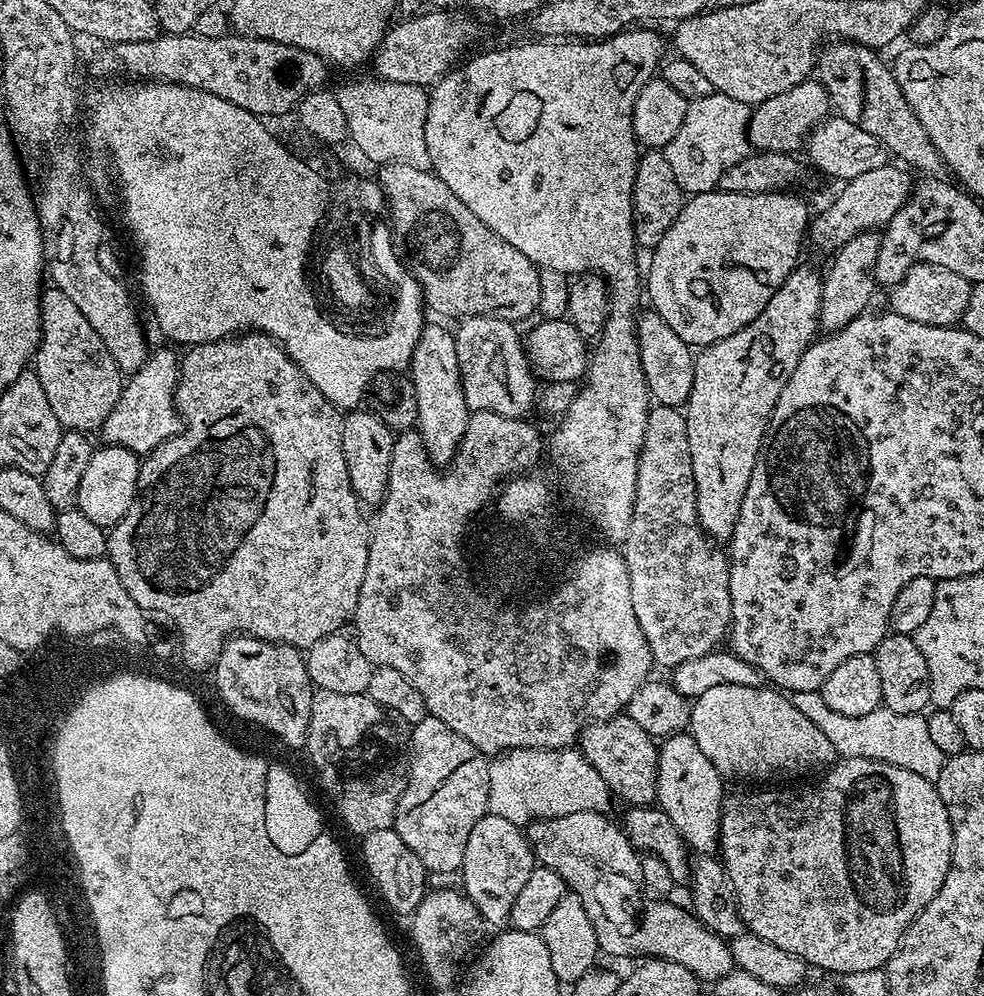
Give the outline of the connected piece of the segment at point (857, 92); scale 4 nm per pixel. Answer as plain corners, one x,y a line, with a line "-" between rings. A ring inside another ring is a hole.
851,42
829,43
819,53
818,72
821,74
819,73
818,79
821,86
826,90
835,115
846,118
846,122
854,122
854,126
866,130
866,134
874,134
874,138
878,138
878,142
883,144
897,161
903,162
909,169
917,168
920,174
939,173
942,168
942,161
938,150
934,150
934,142
930,142
926,128
922,126
922,122
918,122
914,110
910,110
910,102
906,102
906,98
898,86
895,71
889,65
887,68
876,56
879,55
873,49

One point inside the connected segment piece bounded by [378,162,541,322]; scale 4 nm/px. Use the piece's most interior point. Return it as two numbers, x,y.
463,268

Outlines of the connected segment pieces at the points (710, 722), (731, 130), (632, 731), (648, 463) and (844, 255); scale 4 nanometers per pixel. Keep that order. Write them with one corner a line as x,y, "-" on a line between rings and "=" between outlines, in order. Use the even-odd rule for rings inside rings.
720,685
706,690
692,700
692,722
690,735
698,742
702,754
714,762
721,777
732,780
768,780
764,782
784,782
787,776
808,776
811,772
820,774
837,759
830,738
797,710
791,699
783,691
772,686
=
715,90
706,98
689,103
678,134
674,134
672,141
662,150
674,170
674,178
678,178
681,190
686,194
713,191
727,168
749,155
749,115
749,105
=
626,714
612,716
597,724
592,724
580,733
579,751
602,774
613,797
625,800
628,806
652,806
657,803
658,790
658,751
657,741
634,718
=
653,407
648,414
648,428
644,431
644,445
640,448
640,456
636,466
636,501
632,507
632,517
628,532
622,541
622,551
626,562
626,574
630,576
630,602
634,602
634,618
638,618
638,626
642,626
642,634
646,634
646,642
650,646
650,654
657,665
673,670
680,663
692,658
702,658
708,652
717,651
725,643
732,627
730,614
730,574
728,573
728,557
720,552
715,543
705,536
696,522
696,487
694,486
694,466
690,462
690,442
686,438
686,422
680,408
=
879,231
860,232
850,242
846,242
841,248
831,253
832,265
828,273
823,273
822,302
820,303
819,327
825,333
837,332
854,318
865,315
869,311
868,303
872,295
878,291
876,282
876,263
878,262
878,250
880,249

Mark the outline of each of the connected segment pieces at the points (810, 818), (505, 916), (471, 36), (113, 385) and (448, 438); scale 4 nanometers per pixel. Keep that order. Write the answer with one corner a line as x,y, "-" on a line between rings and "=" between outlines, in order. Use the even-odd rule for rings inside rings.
840,758
819,777
817,784
805,788
784,788
788,786
768,786
765,792
744,792
741,796
727,797
724,813
720,819
719,859
728,872
730,882
736,891
736,905
747,931
758,938
802,958
805,965
825,968
828,972
847,972
883,969
890,954
898,950
902,934
910,922
928,905
930,898
942,890
946,870
950,870
952,857
952,827
946,814
946,806
938,794
935,783
925,776
914,774
886,762
866,758
=
489,814
481,818
478,826
474,826
474,830
470,830
470,838
466,841
462,891
470,898
470,902
474,902
474,906
478,906
485,925
500,924
496,926
504,926
508,924
510,909
514,906
515,899
518,898
518,894
522,894
522,886
526,886
530,874
537,866
538,861
535,854
532,853
532,845
528,843
525,829
514,822
506,822
506,818
498,818
=
424,10
409,21
392,24
371,57
370,64
376,67
375,75
403,84
435,84
452,71
461,59
460,52
466,51
479,38
480,24
475,19
479,20
464,10
=
55,286
45,287
40,294
40,346
34,357
34,371
38,374
38,382
42,382
42,390
46,390
54,418
58,418
61,429
70,432
95,433
104,425
106,418
110,418
110,410
114,410
120,397
122,373
114,358
110,358
106,342
102,342
94,326
86,322
86,314
82,314
82,310
74,306
74,301
66,298
66,294
=
425,323
418,338
418,346
414,346
410,379
414,386
414,394
418,398
416,428
420,434
420,441
424,443
426,454
432,459
433,464
447,466
452,463
456,451
460,449
470,415
466,398
462,394
456,338
449,329
447,332
440,324

